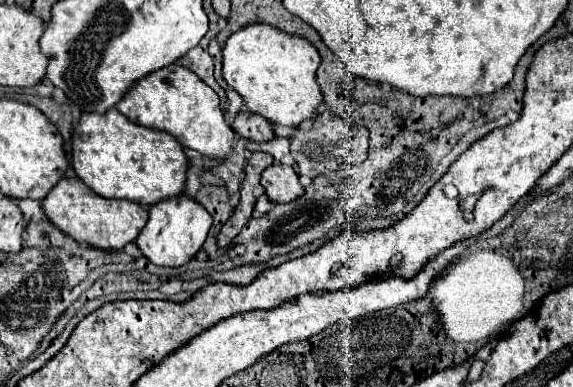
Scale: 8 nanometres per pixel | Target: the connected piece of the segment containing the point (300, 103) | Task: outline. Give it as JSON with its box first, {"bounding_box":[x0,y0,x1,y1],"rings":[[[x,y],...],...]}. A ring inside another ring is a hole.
{"bounding_box":[222,23,324,127],"rings":[[[256,23],[230,35],[222,57],[222,75],[228,87],[238,91],[250,113],[262,115],[274,125],[298,127],[302,121],[312,119],[318,105],[324,101],[320,85],[316,83],[320,55],[314,45],[302,37],[290,37],[280,29]]]}

